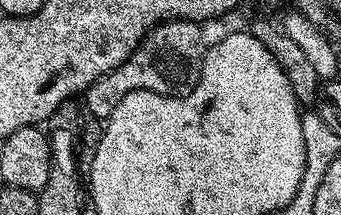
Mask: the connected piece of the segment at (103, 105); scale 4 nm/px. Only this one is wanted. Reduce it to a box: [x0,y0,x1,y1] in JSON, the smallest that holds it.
[83,19,206,121]

